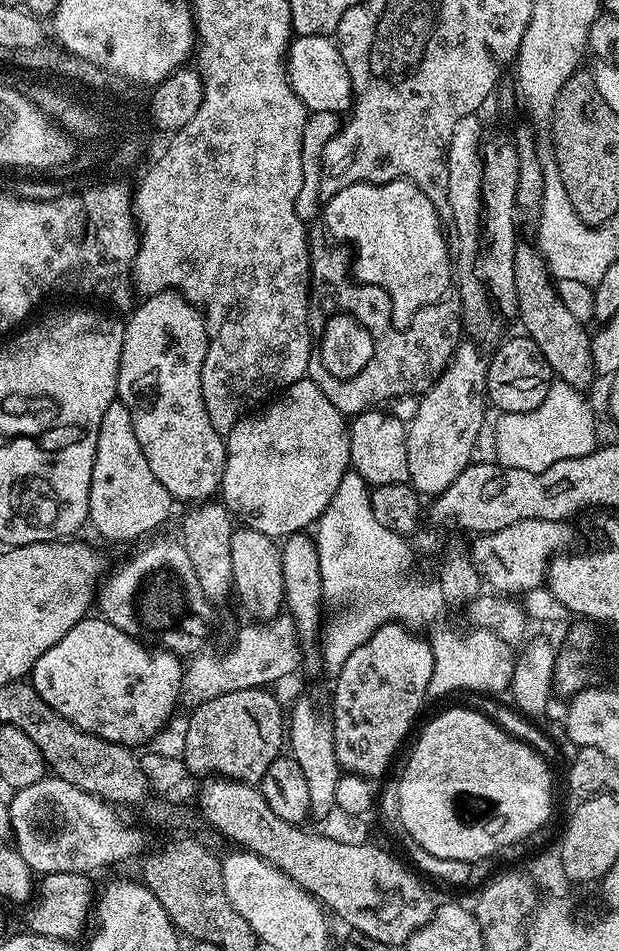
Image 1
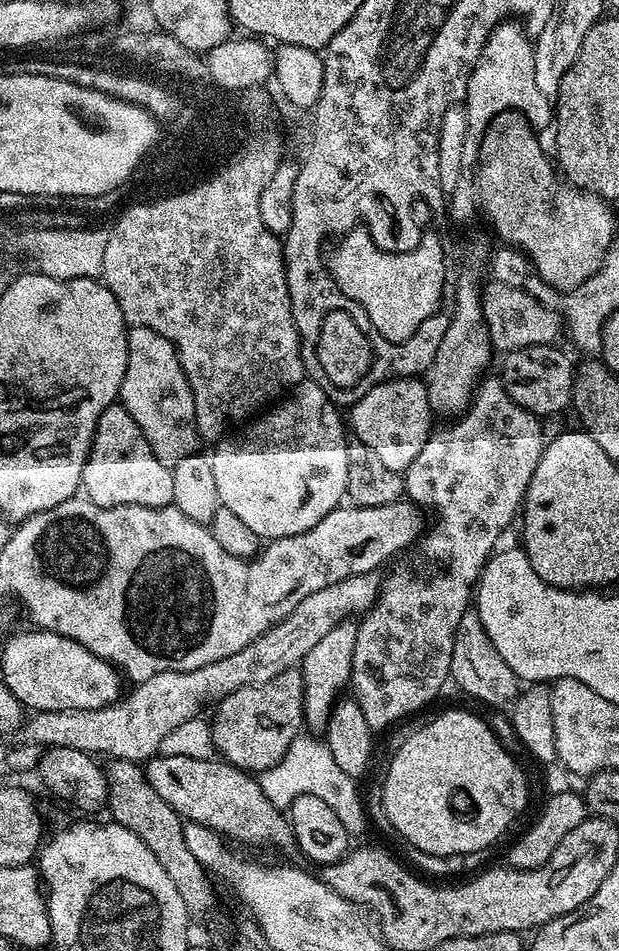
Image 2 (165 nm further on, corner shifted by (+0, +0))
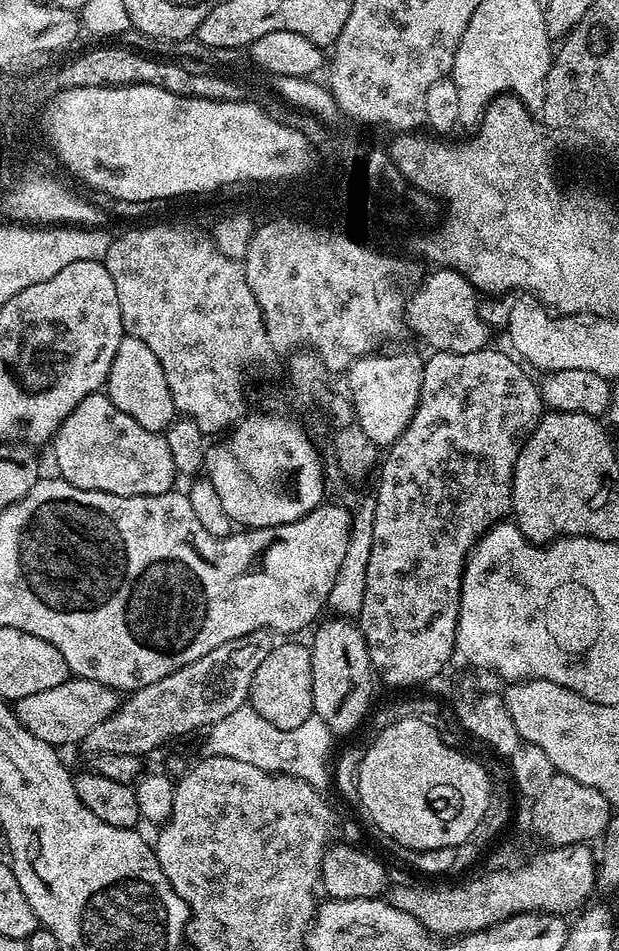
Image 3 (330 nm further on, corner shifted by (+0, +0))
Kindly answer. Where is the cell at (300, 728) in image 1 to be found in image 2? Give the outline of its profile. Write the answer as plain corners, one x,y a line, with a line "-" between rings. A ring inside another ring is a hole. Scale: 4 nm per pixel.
355,619
341,621
332,630
329,630
323,639
319,639
319,643
315,643
311,647
310,652
298,665
304,687
304,728
313,733
320,734
325,731
327,723
330,722
332,708
341,699
345,689
349,687
352,679
357,627
358,624

